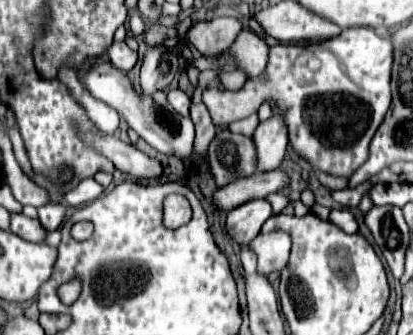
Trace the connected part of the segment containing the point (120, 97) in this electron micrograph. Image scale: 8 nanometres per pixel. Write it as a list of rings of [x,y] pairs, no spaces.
[[[95,61],[95,67],[91,67],[89,71],[83,71],[83,81],[89,89],[89,93],[111,105],[113,109],[117,109],[119,115],[125,117],[127,125],[141,137],[145,139],[153,149],[157,149],[163,155],[175,155],[179,159],[189,159],[191,151],[193,151],[193,139],[195,139],[195,129],[193,129],[193,121],[189,117],[181,117],[179,113],[175,113],[175,109],[167,103],[167,93],[155,93],[145,97],[143,93],[137,93],[131,85],[131,81],[127,79],[125,73],[117,71],[117,67],[113,67],[107,61]]]

